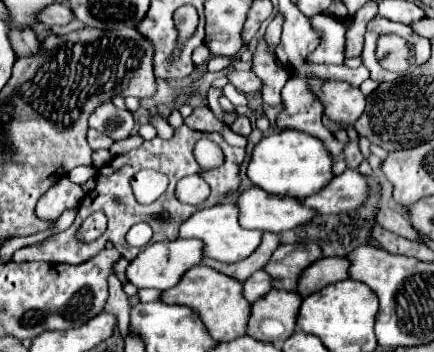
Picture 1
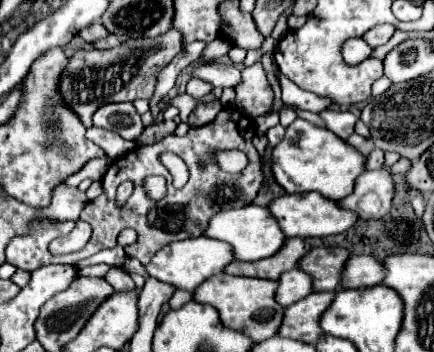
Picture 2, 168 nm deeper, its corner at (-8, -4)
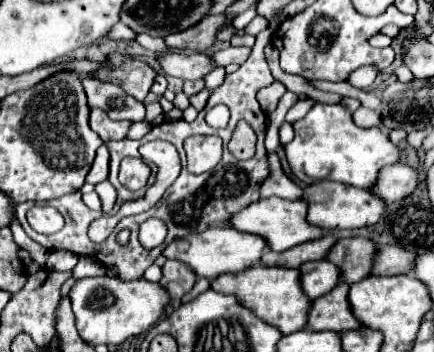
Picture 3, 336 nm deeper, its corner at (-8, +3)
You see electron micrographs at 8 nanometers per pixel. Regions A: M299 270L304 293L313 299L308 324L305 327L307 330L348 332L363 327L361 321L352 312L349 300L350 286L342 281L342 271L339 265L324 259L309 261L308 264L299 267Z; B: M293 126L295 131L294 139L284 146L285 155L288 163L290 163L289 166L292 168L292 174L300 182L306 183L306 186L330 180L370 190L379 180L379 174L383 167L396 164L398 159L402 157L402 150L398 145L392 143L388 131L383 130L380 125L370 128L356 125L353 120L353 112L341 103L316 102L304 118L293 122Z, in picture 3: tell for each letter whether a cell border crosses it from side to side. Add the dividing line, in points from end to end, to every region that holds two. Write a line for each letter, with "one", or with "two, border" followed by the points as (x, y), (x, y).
A: two, border (342, 281), (330, 292), (313, 300)
B: one

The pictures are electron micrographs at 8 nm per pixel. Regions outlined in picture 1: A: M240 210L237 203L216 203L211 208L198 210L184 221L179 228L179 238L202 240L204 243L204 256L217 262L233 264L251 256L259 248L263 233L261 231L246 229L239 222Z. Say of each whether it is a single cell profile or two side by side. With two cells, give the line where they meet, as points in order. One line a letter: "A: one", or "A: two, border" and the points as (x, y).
A: one

